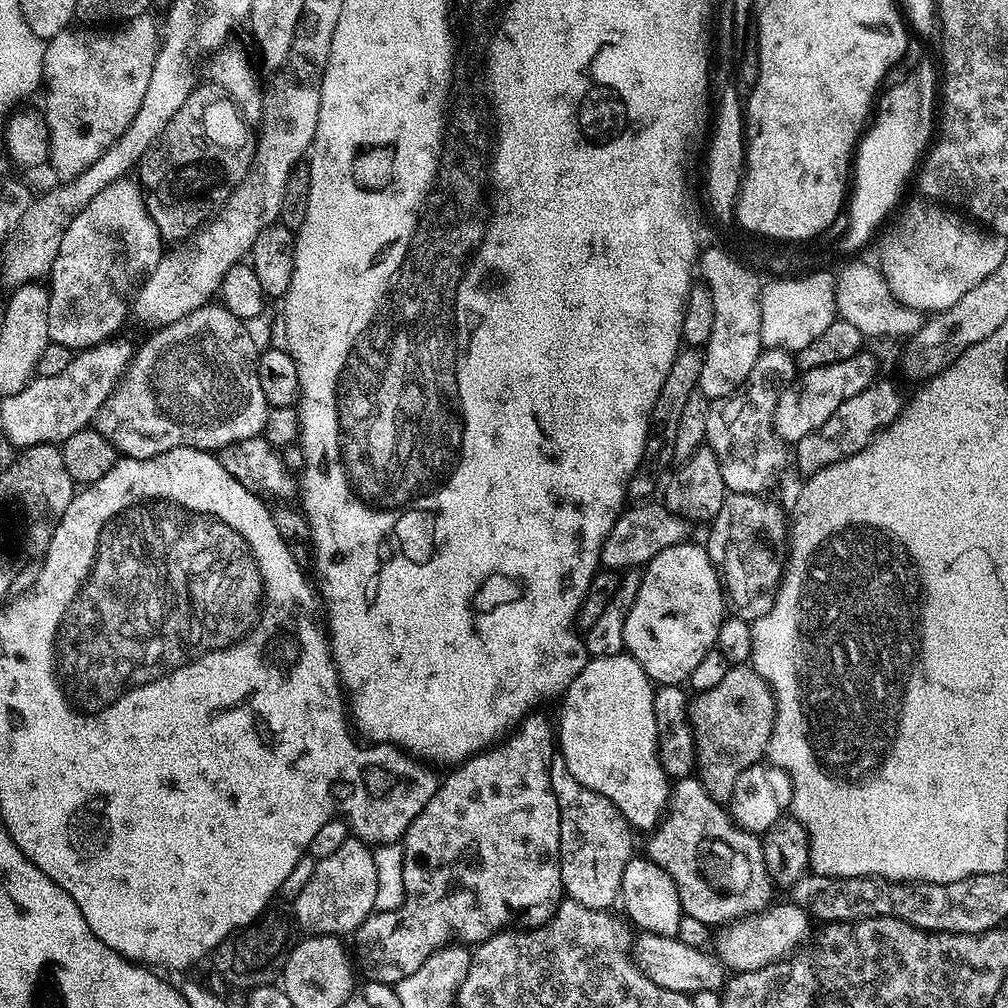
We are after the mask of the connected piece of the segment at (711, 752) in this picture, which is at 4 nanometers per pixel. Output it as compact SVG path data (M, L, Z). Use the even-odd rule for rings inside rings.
M751 666L729 667L726 678L722 678L714 690L701 692L691 701L688 717L692 721L692 732L696 735L698 779L710 798L727 805L732 797L734 782L738 782L738 774L765 759L776 721L776 699L772 697L772 687Z

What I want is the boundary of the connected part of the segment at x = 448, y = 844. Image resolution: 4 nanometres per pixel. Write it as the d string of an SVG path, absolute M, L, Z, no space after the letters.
M536 715L525 716L511 734L505 735L503 739L485 748L483 752L477 752L459 766L453 767L456 769L445 780L443 777L439 781L434 798L426 802L424 809L413 818L407 832L403 833L404 900L392 912L376 912L368 916L366 922L362 922L362 926L358 926L354 933L354 939L356 939L354 960L356 964L360 963L365 981L373 980L379 984L394 986L402 982L402 978L414 974L414 970L418 970L418 966L422 966L422 962L426 962L426 958L430 958L430 954L434 954L439 948L447 948L453 942L465 942L467 945L475 946L481 940L488 940L497 932L503 932L513 926L534 928L537 924L545 924L556 913L556 907L560 904L562 897L556 893L556 876L560 873L560 811L558 802L554 798L554 790L550 786L550 762L554 755L554 724L553 721L551 724L546 717Z

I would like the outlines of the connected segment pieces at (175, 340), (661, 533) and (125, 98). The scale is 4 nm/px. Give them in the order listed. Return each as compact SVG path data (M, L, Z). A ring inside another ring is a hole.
M209 302L203 308L198 308L185 317L179 318L173 324L165 324L157 327L152 337L145 342L141 348L135 351L132 363L119 387L105 404L100 408L100 413L96 416L94 427L113 444L117 453L133 460L148 460L152 456L157 456L163 452L169 452L175 448L199 448L201 450L219 450L230 446L236 442L242 442L246 438L254 438L263 433L266 420L269 414L269 406L266 402L266 394L262 394L262 382L258 382L258 366L256 358L258 347L256 340L247 332L245 325L234 314L227 312L219 303Z
M640 502L632 509L621 511L614 522L610 534L604 539L599 563L608 570L640 568L650 563L655 556L662 554L675 544L685 543L689 525L660 502ZM656 503L656 504L652 504Z
M152 14L143 16L135 16L133 20L121 23L113 32L95 32L92 28L76 28L69 26L63 32L59 32L55 38L47 41L44 50L44 79L43 83L48 84L48 93L44 96L44 108L42 107L42 115L48 121L48 129L50 130L50 144L52 146L52 154L50 157L50 168L60 175L61 181L67 182L73 180L78 174L82 174L87 168L97 160L105 150L109 148L126 130L126 126L130 126L130 122L134 122L134 114L138 114L138 106L142 106L142 98L146 98L146 86L150 86L150 74L154 74L154 62L156 54L160 51L161 33L158 31L158 20L152 17Z

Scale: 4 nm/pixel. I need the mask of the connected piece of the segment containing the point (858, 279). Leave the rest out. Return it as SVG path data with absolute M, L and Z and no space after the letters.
M848 264L841 272L835 273L836 278L836 310L839 319L850 322L850 326L858 326L858 330L865 338L872 336L889 336L896 340L899 336L911 338L920 331L922 323L921 313L903 303L895 294L892 293L892 287L884 279L879 267L871 268L868 264Z

